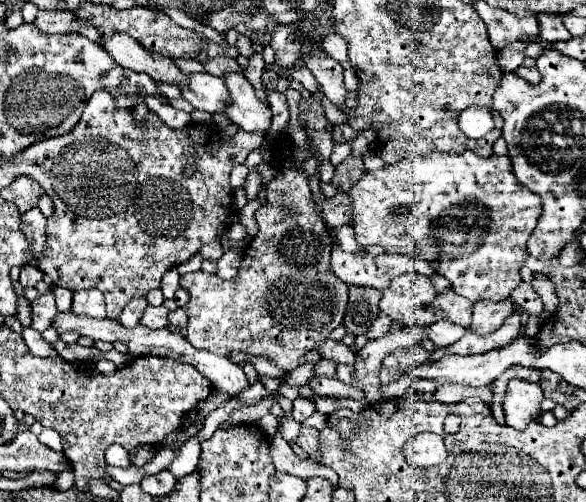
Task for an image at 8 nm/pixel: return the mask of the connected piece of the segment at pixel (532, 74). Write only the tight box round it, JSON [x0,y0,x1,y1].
[514,66,540,84]

